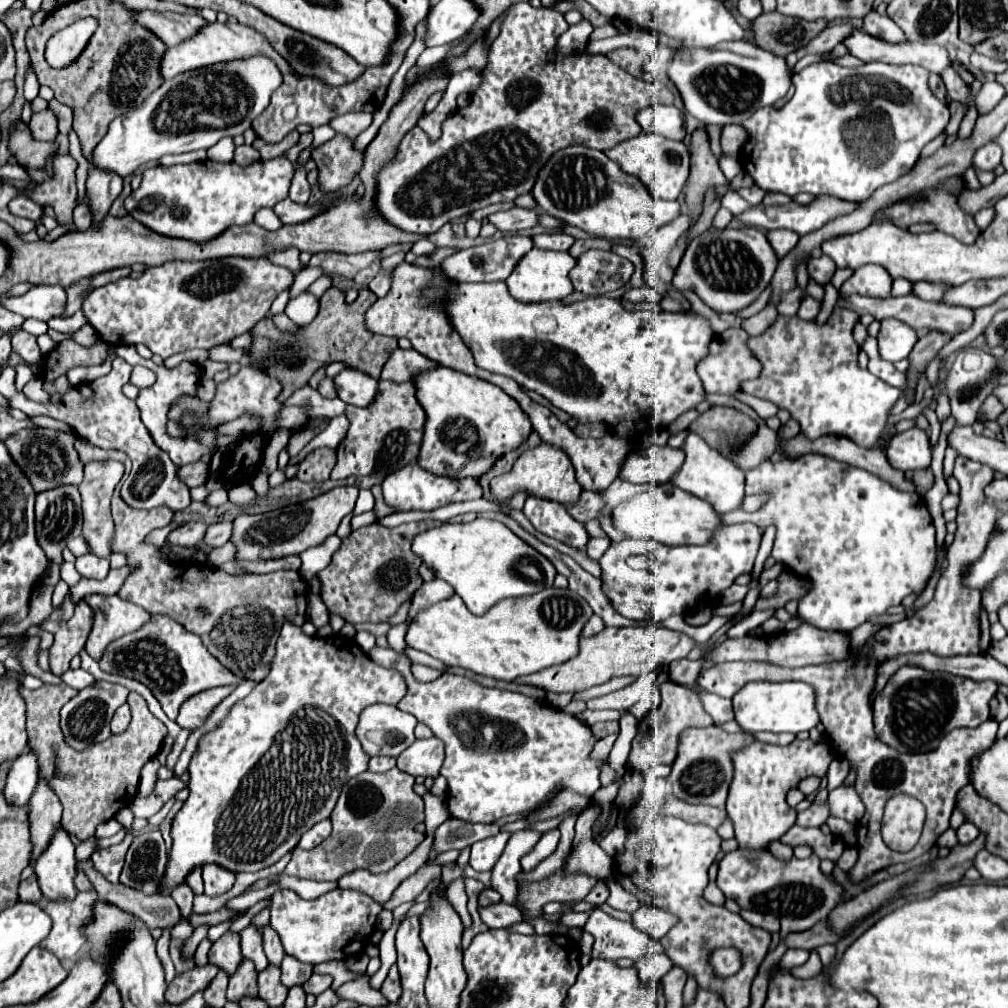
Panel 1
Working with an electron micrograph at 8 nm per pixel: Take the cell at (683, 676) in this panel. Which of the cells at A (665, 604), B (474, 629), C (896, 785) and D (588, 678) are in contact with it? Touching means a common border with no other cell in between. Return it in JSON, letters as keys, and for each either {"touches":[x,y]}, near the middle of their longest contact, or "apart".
{"A":"apart","B":"apart","C":{"touches":[697,677]},"D":{"touches":[675,660]}}

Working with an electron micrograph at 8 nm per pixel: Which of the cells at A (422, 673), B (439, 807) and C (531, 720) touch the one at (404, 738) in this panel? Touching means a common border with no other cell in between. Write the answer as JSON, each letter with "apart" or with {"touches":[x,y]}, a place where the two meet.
{"A":"apart","B":"apart","C":{"touches":[408,712]}}

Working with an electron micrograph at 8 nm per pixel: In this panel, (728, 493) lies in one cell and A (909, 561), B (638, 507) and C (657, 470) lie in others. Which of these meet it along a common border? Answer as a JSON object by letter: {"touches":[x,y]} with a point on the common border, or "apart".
{"A":{"touches":[744,482]},"B":{"touches":[696,496]},"C":{"touches":[681,464]}}

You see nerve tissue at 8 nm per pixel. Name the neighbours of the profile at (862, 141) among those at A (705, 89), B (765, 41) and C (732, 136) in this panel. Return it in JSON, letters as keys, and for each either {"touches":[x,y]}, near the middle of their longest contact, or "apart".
{"A":{"touches":[755,111]},"B":"apart","C":{"touches":[745,139]}}

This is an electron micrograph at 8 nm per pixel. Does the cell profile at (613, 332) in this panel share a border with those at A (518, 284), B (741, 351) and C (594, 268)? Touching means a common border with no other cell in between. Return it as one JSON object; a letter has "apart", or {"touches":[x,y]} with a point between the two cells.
{"A":{"touches":[527,302]},"B":{"touches":[699,361]},"C":{"touches":[595,296]}}

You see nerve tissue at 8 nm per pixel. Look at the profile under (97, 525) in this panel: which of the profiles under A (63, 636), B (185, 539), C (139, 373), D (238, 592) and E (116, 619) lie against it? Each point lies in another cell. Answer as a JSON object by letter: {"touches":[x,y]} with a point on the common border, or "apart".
{"A":"apart","B":"apart","C":"apart","D":{"touches":[112,493]},"E":"apart"}

